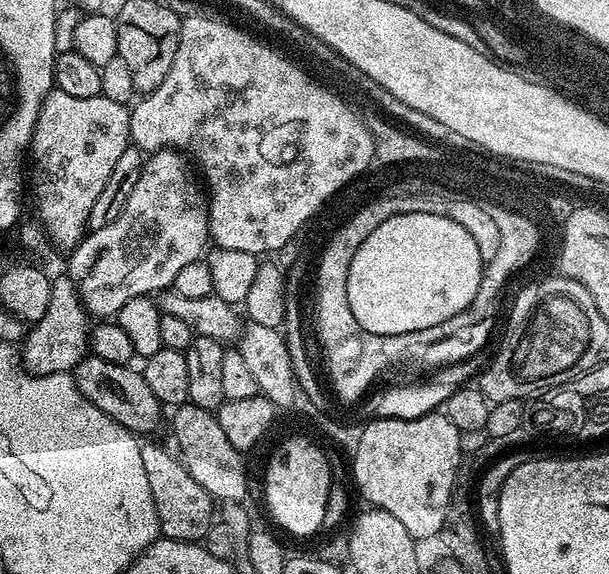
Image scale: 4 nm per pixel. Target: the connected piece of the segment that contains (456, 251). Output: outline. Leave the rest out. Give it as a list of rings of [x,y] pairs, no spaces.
[[[403,213],[386,219],[382,227],[366,235],[366,243],[358,247],[350,263],[346,296],[352,319],[363,332],[382,336],[406,335],[446,323],[451,316],[458,315],[474,299],[482,275],[483,261],[466,227],[442,215]]]

